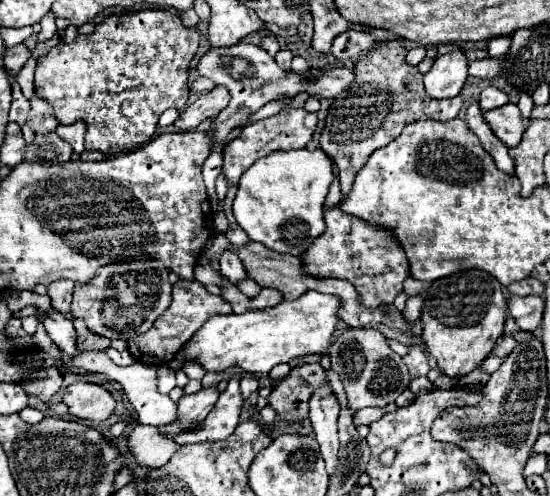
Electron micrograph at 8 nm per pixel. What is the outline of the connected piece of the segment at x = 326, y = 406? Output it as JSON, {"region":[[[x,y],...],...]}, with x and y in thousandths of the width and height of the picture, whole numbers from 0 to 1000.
{"region":[[[582,780],[564,800],[564,853],[575,873],[575,889],[582,897],[582,913],[593,929],[593,950],[611,954],[615,938],[615,849],[618,817],[600,780]]]}

